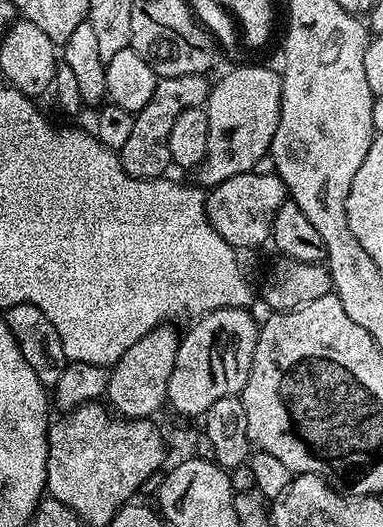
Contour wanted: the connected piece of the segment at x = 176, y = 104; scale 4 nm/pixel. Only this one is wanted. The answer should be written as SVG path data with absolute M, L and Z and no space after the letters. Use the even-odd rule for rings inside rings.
M184 74L183 76L167 76L159 79L152 98L148 98L148 106L134 113L132 135L120 149L120 159L124 170L137 180L157 180L165 177L172 168L170 151L168 150L168 134L172 134L172 126L176 118L189 108L202 108L210 97L211 81L205 75Z

